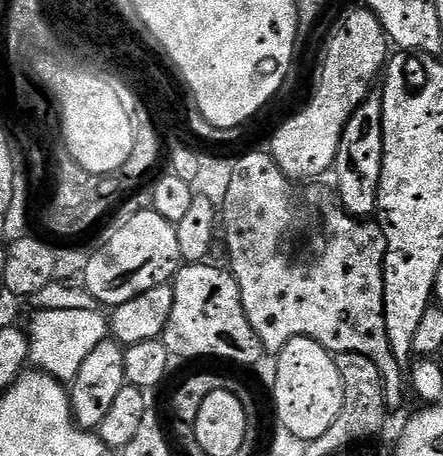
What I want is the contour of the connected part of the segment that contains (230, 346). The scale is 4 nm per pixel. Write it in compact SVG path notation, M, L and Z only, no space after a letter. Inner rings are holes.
M213 262L204 264L185 264L177 271L171 283L175 294L175 306L171 306L171 318L167 318L164 342L167 350L177 356L218 356L221 360L230 360L233 364L257 364L261 356L266 355L265 348L259 342L247 314L243 310L243 298L233 273L224 267L216 268Z

